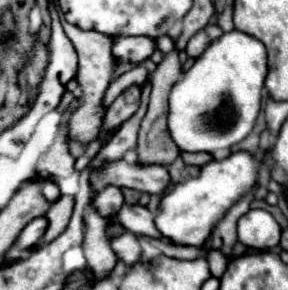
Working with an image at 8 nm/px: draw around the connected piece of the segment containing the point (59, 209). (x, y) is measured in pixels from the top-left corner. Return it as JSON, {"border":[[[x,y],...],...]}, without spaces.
{"border":[[[60,196],[54,204],[50,204],[50,208],[48,208],[48,212],[46,212],[48,228],[46,228],[44,236],[40,238],[40,242],[38,242],[32,250],[24,252],[24,256],[22,256],[22,258],[26,258],[26,256],[28,256],[30,252],[34,252],[34,250],[38,250],[38,248],[46,246],[46,244],[48,244],[48,242],[52,242],[58,234],[62,234],[62,232],[64,232],[64,228],[68,226],[68,222],[70,222],[72,208],[74,208],[74,198],[72,198],[72,196]]]}

